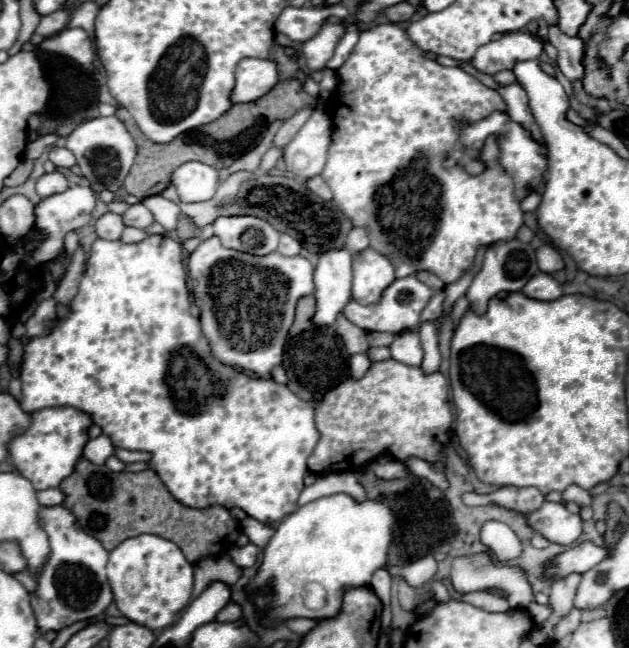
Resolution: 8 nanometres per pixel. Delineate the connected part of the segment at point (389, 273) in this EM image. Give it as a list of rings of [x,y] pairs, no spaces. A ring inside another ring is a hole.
[[[372,247],[352,255],[352,271],[352,297],[362,305],[376,303],[382,291],[396,279],[394,267],[388,261],[388,257],[376,253],[376,249]]]

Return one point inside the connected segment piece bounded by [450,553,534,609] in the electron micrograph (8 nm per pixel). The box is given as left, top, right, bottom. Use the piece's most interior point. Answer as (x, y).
(478, 573)

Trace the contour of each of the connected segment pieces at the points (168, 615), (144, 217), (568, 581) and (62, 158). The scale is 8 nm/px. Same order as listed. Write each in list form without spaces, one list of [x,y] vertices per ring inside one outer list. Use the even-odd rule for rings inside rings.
[[[140,535],[132,537],[128,541],[122,541],[114,551],[110,551],[108,561],[108,579],[114,591],[114,601],[120,609],[120,613],[128,619],[132,619],[138,625],[144,625],[152,631],[162,631],[164,627],[170,627],[174,619],[184,611],[188,605],[190,593],[192,593],[192,565],[184,559],[182,551],[176,543],[162,539],[158,535]],[[130,571],[140,573],[142,585],[136,593],[130,591],[132,583],[128,585],[128,573]]]
[[[142,203],[132,205],[124,215],[124,223],[130,227],[138,227],[138,229],[146,229],[154,223],[154,215],[150,213],[150,209],[146,209]]]
[[[576,573],[572,577],[566,577],[566,579],[552,583],[550,603],[548,603],[548,607],[552,609],[552,617],[562,619],[572,611],[572,607],[574,607],[572,601],[574,601],[578,583],[580,583],[580,575],[576,575]]]
[[[52,147],[50,149],[50,161],[56,167],[72,167],[76,163],[76,157],[68,149],[64,149],[64,147]]]

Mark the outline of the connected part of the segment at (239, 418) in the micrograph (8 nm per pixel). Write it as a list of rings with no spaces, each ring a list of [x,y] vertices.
[[[148,235],[144,241],[132,243],[132,245],[122,241],[96,239],[92,243],[92,251],[86,261],[86,271],[78,285],[78,293],[68,307],[70,307],[68,319],[58,321],[52,333],[48,333],[48,337],[30,339],[24,347],[24,361],[22,361],[22,375],[20,375],[20,381],[22,381],[20,405],[26,413],[42,411],[48,407],[74,407],[86,413],[102,429],[102,433],[110,437],[114,447],[152,453],[152,459],[148,461],[148,469],[152,469],[160,477],[160,481],[166,485],[166,489],[172,493],[172,497],[186,507],[192,507],[192,509],[206,509],[214,505],[220,505],[224,509],[238,507],[246,515],[254,517],[264,525],[276,525],[296,509],[298,497],[304,489],[304,477],[308,473],[306,461],[320,437],[314,425],[314,407],[310,401],[298,399],[286,385],[280,385],[272,379],[250,377],[234,369],[232,365],[220,363],[212,355],[210,343],[202,335],[200,321],[190,313],[190,291],[186,285],[186,271],[182,265],[180,243],[172,241],[166,235]]]

